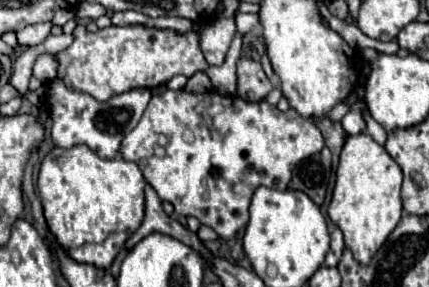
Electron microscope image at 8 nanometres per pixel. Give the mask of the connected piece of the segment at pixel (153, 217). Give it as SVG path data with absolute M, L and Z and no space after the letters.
M145 185L145 219L141 223L141 227L131 235L131 239L127 241L125 247L133 247L137 245L143 237L151 235L151 233L165 233L165 235L171 235L179 241L183 241L185 245L193 247L195 251L199 251L203 257L209 257L209 251L201 245L201 241L197 239L195 233L191 233L189 229L185 229L179 221L171 219L163 207L161 207L161 199L157 197L155 189L151 185Z

